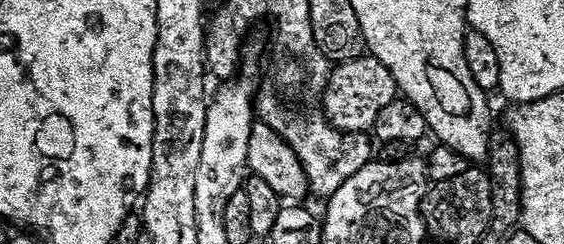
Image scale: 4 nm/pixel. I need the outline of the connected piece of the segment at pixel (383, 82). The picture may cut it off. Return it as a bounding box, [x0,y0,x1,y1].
[321,54,399,132]

